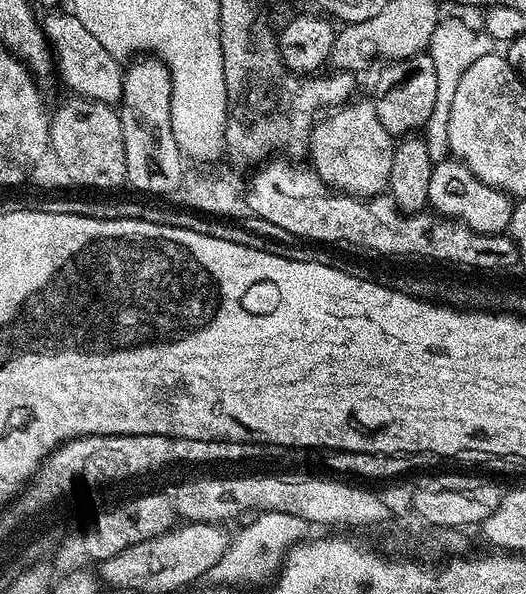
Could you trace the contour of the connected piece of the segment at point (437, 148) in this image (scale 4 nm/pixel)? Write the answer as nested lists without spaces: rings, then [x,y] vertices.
[[[444,18],[440,20],[437,29],[434,30],[427,51],[434,63],[434,72],[437,76],[437,100],[433,113],[423,128],[423,138],[426,141],[426,147],[429,149],[431,160],[439,162],[448,158],[450,154],[448,145],[449,116],[454,94],[457,93],[457,86],[460,85],[461,77],[475,61],[485,55],[492,54],[494,47],[495,42],[487,32],[478,28],[475,30],[459,19]]]

